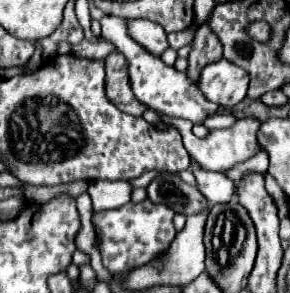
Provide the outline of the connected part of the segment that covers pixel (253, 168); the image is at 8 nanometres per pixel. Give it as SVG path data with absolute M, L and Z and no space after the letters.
M261 148L251 160L247 160L247 162L239 164L237 168L233 168L229 172L229 178L237 184L245 174L249 174L249 172L261 172L261 174L265 174L267 168L269 168L269 156L267 156L267 150Z

